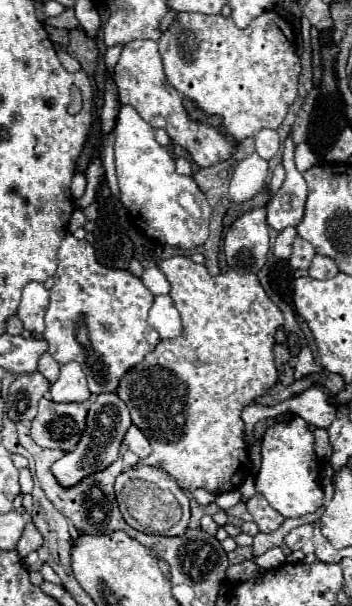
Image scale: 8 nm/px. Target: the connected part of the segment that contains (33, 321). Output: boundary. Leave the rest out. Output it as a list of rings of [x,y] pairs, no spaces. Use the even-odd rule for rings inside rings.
[[[31,282],[25,286],[17,316],[23,320],[29,332],[43,332],[45,330],[45,310],[49,306],[49,290],[41,282]]]

